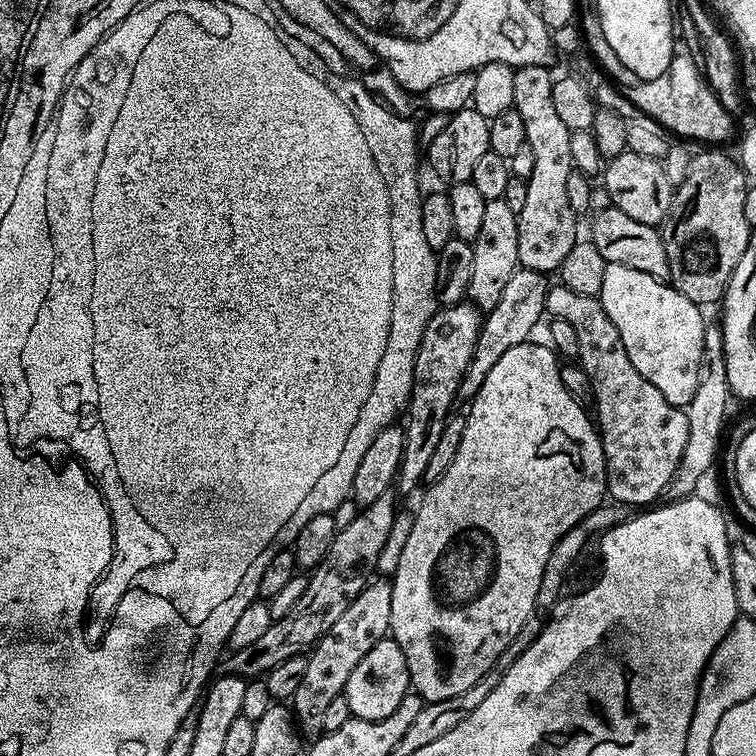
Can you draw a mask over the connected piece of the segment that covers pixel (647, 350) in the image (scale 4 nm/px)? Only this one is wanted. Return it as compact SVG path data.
M608 264L606 274L602 278L602 290L598 297L600 305L606 310L610 322L618 330L622 338L622 346L626 346L626 354L630 362L634 362L634 370L666 398L673 408L687 409L690 398L694 398L694 390L698 390L698 366L704 353L704 330L706 321L701 305L690 302L671 283L654 278L650 274L642 274L642 270L630 270L630 266Z

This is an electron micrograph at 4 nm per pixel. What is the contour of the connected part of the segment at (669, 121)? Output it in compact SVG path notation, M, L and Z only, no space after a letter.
M677 31L672 38L672 66L666 70L664 76L651 81L647 85L648 96L640 96L635 107L654 117L669 133L680 138L705 140L705 145L720 146L723 140L732 136L736 128L734 116L723 108L722 102L716 97L714 90L709 86L707 78L701 68L699 55L694 51L693 41L689 33Z

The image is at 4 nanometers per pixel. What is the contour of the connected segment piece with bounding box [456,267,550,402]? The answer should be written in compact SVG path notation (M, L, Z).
M517 268L516 273L506 282L502 290L502 298L498 298L498 306L494 306L483 317L478 334L478 342L474 346L474 354L470 358L470 366L466 366L466 374L462 374L462 382L458 386L457 401L468 402L482 390L482 382L486 382L486 374L490 374L494 362L511 350L513 346L529 343L532 331L540 319L545 319L546 294L550 280L545 273L535 272L529 268Z

